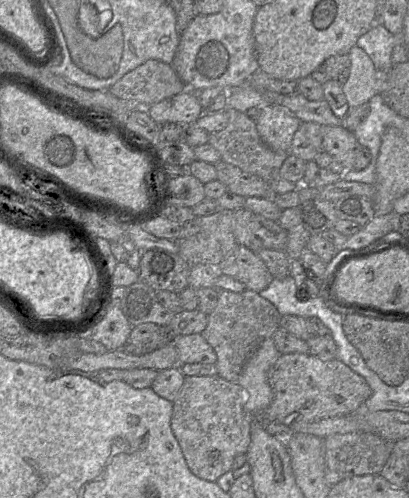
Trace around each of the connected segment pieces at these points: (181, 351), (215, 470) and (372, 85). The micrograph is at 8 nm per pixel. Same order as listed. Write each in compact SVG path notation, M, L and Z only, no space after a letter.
M201 334L175 336L179 364L215 364L217 356Z
M218 375L185 377L173 402L171 429L189 469L198 478L216 482L231 470L237 455L247 453L253 422L244 404L245 393L237 382L230 382Z
M353 46L349 52L350 73L347 81L342 84L350 108L370 102L376 95L383 92L383 79L367 53Z

